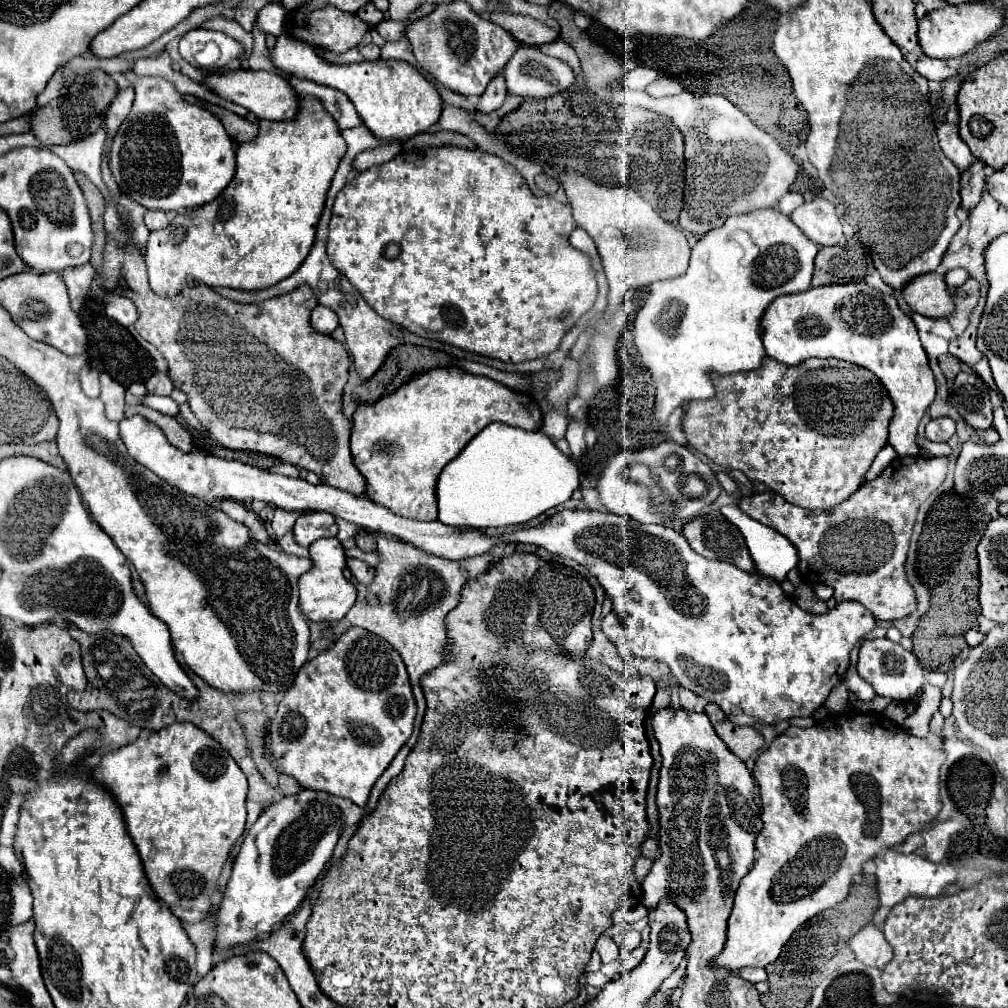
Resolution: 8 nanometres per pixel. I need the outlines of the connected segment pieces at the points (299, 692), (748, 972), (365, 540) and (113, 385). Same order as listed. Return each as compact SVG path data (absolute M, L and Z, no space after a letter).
M350 627L342 637L298 671L292 687L278 703L276 717L266 729L270 757L276 769L298 781L300 787L326 791L364 807L376 779L386 771L394 755L412 735L416 703L412 697L406 665L396 649L360 627Z
M744 967L738 971L738 975L750 983L758 983L758 981L766 981L766 971L758 969L758 967Z
M358 531L356 533L356 545L366 551L366 553L372 553L376 549L376 539L370 531Z
M100 373L100 387L102 387L102 401L106 405L106 417L112 421L122 421L126 389L120 383L116 383L108 373Z

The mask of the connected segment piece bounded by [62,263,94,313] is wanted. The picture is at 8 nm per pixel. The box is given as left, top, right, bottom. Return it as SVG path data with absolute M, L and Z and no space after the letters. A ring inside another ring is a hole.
M90 263L84 267L68 267L68 271L64 271L62 277L64 277L64 283L70 293L72 309L78 313L88 289L90 289L90 283L94 277L94 267Z

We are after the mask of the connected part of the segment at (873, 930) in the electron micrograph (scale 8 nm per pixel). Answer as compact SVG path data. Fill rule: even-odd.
M864 925L856 935L852 935L848 947L854 951L858 961L876 969L882 969L892 959L892 947L884 939L884 933L874 925Z

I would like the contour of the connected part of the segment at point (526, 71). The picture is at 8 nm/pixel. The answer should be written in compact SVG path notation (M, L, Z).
M528 45L518 47L518 53L514 53L510 63L504 67L504 77L510 93L522 95L522 97L534 97L534 99L550 97L558 91L568 89L574 83L574 71L566 61L548 57L538 47L528 47Z

